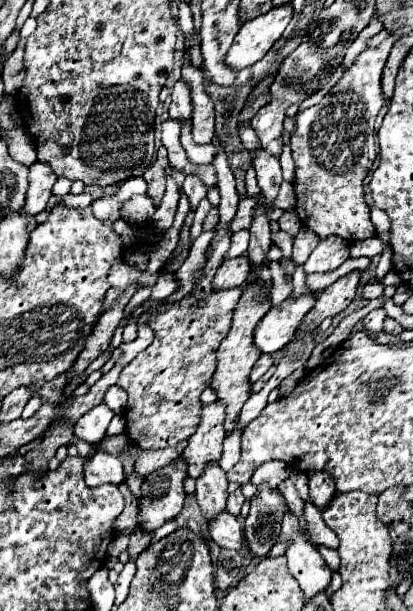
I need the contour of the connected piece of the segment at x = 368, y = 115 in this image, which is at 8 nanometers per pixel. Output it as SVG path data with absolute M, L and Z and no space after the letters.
M388 36L376 48L368 46L362 50L330 94L326 94L320 104L302 110L296 116L290 138L296 164L294 210L302 224L320 238L340 236L348 242L358 242L376 234L370 222L370 208L364 202L362 182L376 158L374 122L384 104L380 80L392 44L394 38Z

